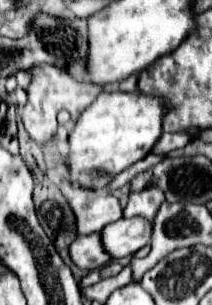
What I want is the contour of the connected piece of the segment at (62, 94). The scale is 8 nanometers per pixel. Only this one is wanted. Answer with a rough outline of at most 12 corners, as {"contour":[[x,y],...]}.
{"contour":[[32,71],[22,123],[42,147],[62,107],[88,107],[102,85],[66,71]]}

